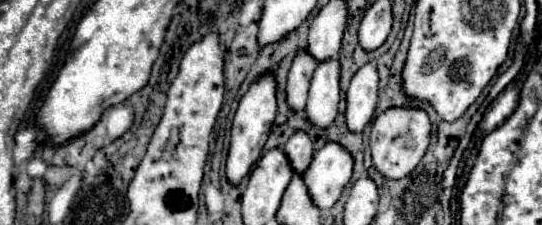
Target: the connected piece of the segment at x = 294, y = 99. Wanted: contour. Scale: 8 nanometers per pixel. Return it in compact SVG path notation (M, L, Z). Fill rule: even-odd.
M300 48L294 56L292 68L288 72L288 104L296 110L302 112L306 108L306 98L308 98L308 88L310 80L314 74L318 60L308 52L308 48Z

